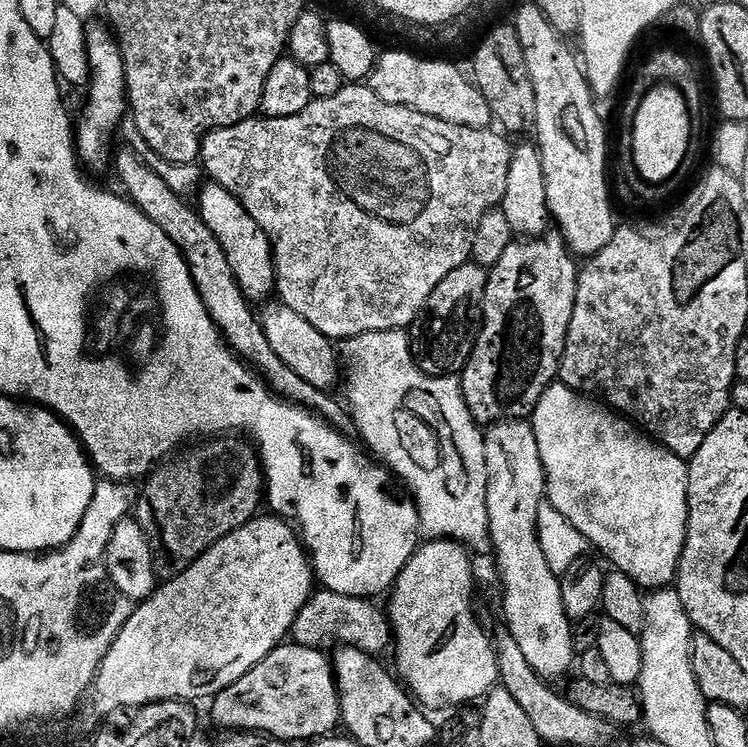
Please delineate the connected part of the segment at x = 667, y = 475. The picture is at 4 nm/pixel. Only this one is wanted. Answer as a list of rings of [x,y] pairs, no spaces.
[[[554,382],[542,394],[538,406],[532,411],[530,423],[534,430],[534,438],[538,438],[538,454],[542,458],[544,479],[546,481],[546,500],[562,514],[588,539],[593,549],[597,548],[602,555],[608,556],[611,567],[624,572],[631,580],[639,584],[641,589],[655,590],[669,587],[676,579],[676,569],[680,567],[680,555],[684,549],[684,539],[688,529],[688,466],[680,457],[675,456],[669,448],[657,444],[651,436],[637,428],[631,420],[615,413],[611,408],[589,398],[579,392],[570,390],[566,385]]]

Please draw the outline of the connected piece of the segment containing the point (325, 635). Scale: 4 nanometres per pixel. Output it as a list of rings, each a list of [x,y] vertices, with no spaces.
[[[327,590],[313,591],[294,622],[291,639],[307,648],[323,649],[324,644],[333,643],[332,645],[361,648],[366,654],[383,657],[383,652],[393,647],[394,633],[387,615],[381,609],[379,612],[372,604],[375,603],[371,599],[362,596],[334,594]]]

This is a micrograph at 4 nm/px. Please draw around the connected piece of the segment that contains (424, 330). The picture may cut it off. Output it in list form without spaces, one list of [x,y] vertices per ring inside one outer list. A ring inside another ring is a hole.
[[[475,262],[458,266],[458,270],[450,270],[450,274],[446,274],[446,278],[434,286],[434,294],[430,294],[420,312],[420,319],[412,323],[412,356],[428,376],[456,376],[467,366],[474,333],[484,311],[488,273],[489,269]]]

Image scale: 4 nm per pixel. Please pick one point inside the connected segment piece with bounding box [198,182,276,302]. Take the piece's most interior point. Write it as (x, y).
(248, 250)

